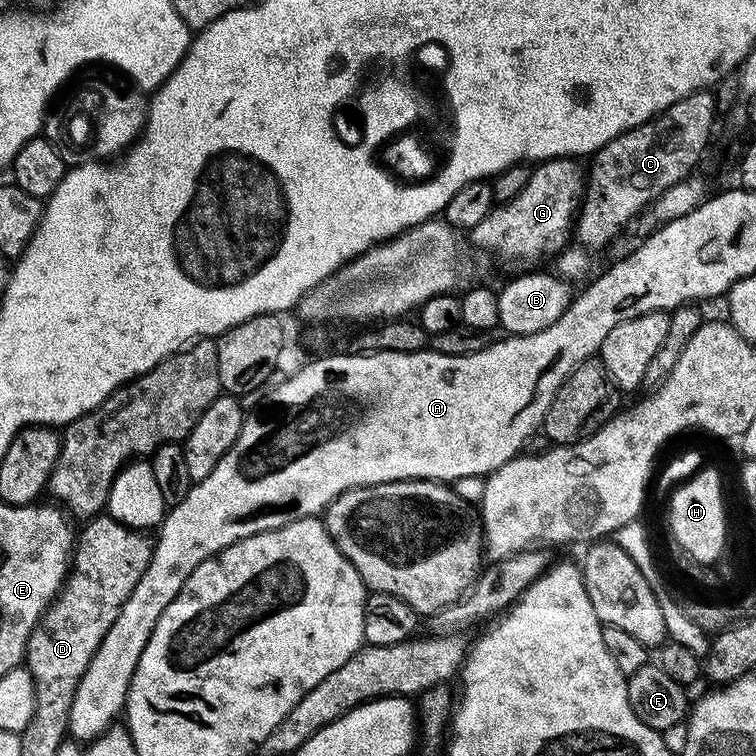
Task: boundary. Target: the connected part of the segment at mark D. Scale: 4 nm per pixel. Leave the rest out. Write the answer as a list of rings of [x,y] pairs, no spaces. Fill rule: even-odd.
[[[107,514],[97,515],[83,525],[84,533],[79,533],[74,544],[74,555],[67,580],[60,590],[60,595],[52,601],[44,613],[39,625],[28,639],[26,667],[36,682],[38,699],[44,703],[66,703],[71,701],[82,674],[90,666],[92,655],[98,650],[102,638],[110,630],[114,618],[122,610],[126,598],[138,586],[138,578],[146,574],[146,566],[150,566],[154,540],[151,535],[140,530],[127,528]]]

